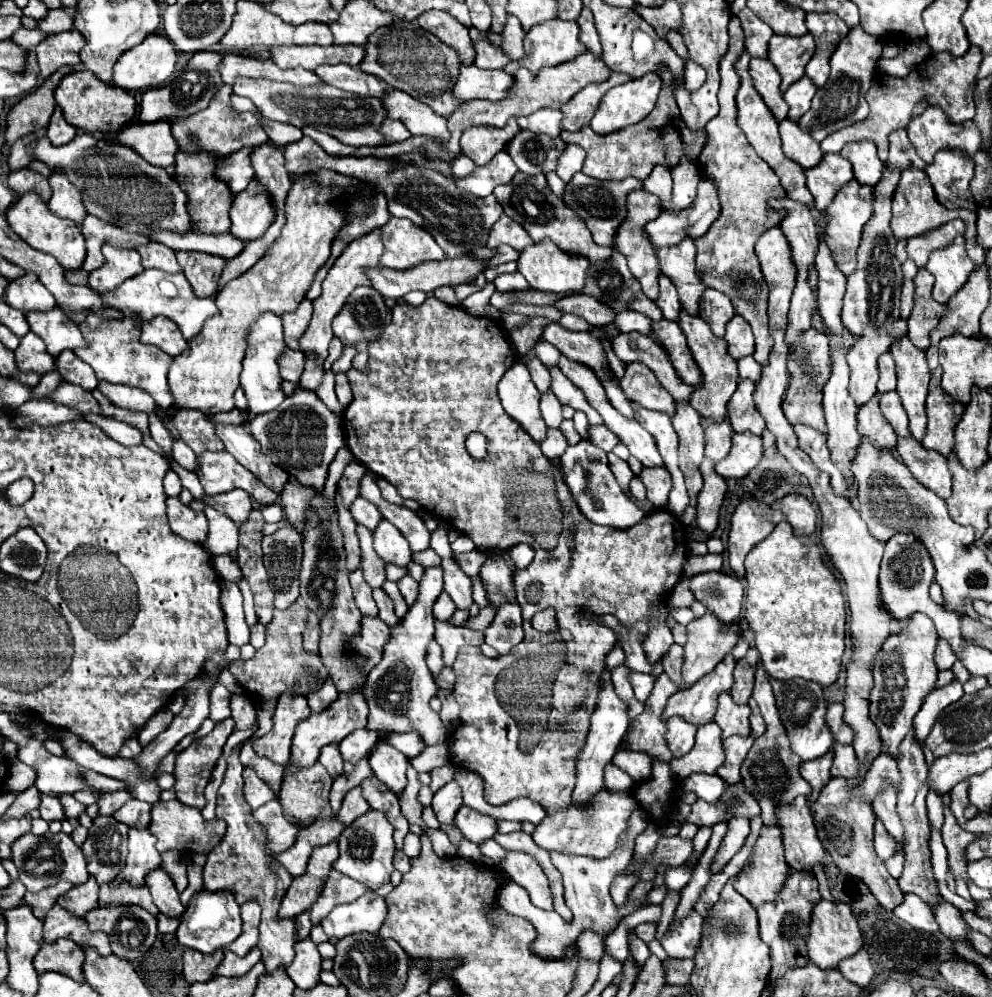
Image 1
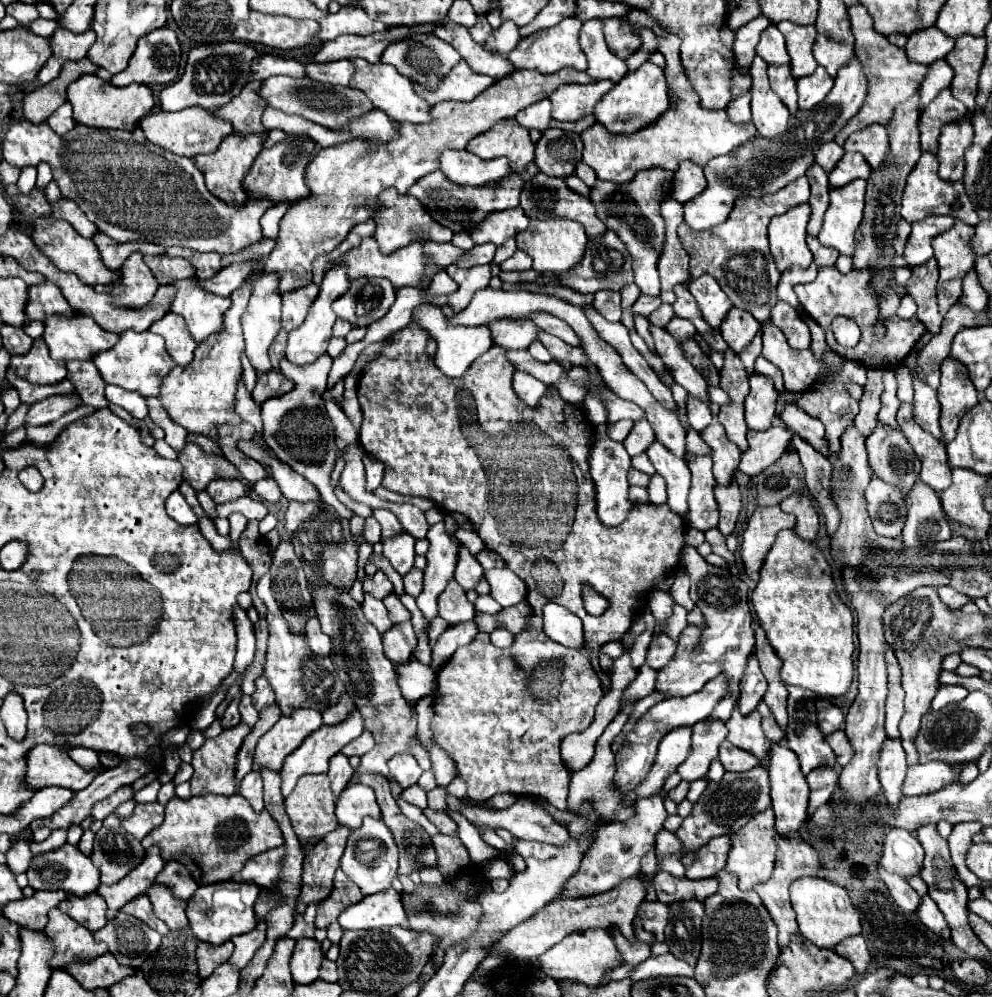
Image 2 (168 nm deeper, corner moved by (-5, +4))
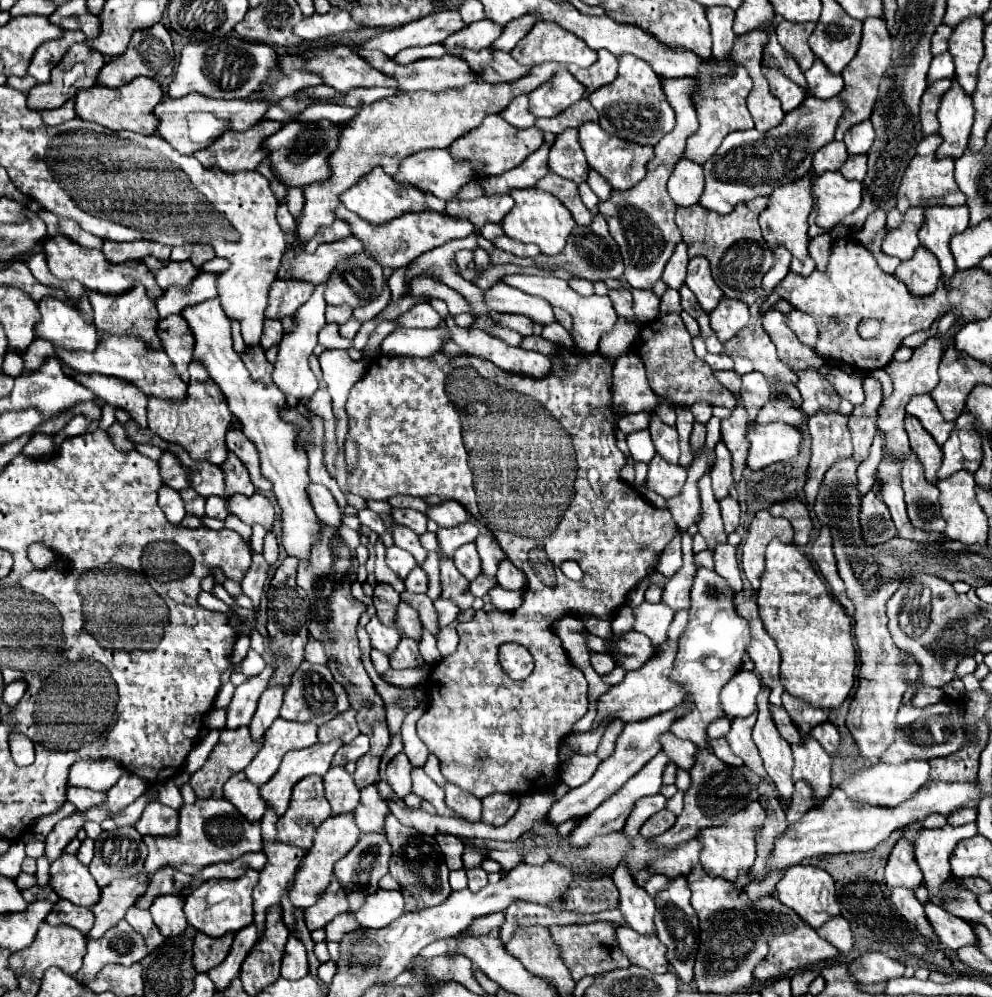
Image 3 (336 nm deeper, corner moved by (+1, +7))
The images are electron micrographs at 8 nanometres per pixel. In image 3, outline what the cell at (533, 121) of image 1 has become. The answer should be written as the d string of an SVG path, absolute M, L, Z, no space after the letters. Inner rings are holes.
M521 95L521 97L515 97L501 113L501 117L511 123L513 127L517 129L527 129L535 123L535 117L533 113L529 113L529 99L527 95Z

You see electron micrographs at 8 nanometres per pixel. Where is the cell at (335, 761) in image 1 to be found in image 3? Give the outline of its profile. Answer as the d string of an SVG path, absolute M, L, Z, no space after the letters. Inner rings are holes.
M333 765L323 777L325 797L335 815L351 813L359 803L359 789L343 765Z

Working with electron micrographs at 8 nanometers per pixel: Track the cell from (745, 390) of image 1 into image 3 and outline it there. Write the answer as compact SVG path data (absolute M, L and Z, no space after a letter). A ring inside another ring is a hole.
M757 371L747 373L741 379L743 379L741 397L745 401L749 421L755 421L759 409L771 401L771 387L769 387L769 381L765 381L765 377L761 377L761 373Z

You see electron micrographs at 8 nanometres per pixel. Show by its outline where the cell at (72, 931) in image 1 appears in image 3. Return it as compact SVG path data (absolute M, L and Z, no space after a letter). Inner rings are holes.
M43 921L39 925L35 941L29 947L21 949L21 953L13 953L9 957L9 965L15 971L15 975L31 975L37 979L41 979L45 969L49 969L51 965L63 969L67 975L75 975L81 969L85 945L87 945L87 939L79 929L73 929L71 925L49 925L47 921Z

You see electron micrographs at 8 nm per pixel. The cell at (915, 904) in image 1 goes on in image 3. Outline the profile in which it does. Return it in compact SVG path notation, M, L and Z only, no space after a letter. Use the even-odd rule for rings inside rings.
M929 901L925 903L925 913L927 913L927 919L929 919L937 939L945 947L959 949L963 945L975 945L975 935L973 935L973 929L969 923L961 921L959 917L953 917L945 909L941 909Z

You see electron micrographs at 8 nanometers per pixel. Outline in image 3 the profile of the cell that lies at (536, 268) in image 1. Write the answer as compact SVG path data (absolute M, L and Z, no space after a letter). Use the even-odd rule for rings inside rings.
M513 189L509 195L515 199L515 207L509 211L505 221L501 223L505 235L519 243L537 245L543 255L559 255L567 245L567 237L577 225L571 213L563 207L563 203L555 199L553 195L539 189Z

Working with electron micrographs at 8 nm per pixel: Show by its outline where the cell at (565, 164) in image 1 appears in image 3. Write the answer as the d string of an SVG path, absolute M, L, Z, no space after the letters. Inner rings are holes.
M589 169L589 173L587 173L587 185L593 189L593 193L595 193L601 201L609 199L611 185L609 185L609 183L607 183L595 169Z

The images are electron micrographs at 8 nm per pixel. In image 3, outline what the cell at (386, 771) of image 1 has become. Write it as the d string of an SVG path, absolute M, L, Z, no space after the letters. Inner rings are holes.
M405 753L395 755L387 763L387 781L399 799L403 799L411 791L411 769L413 767Z

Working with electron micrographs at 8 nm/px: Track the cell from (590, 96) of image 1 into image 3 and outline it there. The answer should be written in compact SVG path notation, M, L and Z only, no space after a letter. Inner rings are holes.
M563 69L557 71L551 81L529 93L529 107L535 117L555 117L583 99L585 93L587 89L569 71Z

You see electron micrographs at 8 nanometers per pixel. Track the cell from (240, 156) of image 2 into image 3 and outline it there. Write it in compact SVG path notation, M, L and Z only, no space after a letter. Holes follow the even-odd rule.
M263 119L243 133L227 131L195 157L207 167L217 167L225 173L253 171L265 159L265 151L261 151L261 141L277 133L277 129L281 127L283 123Z

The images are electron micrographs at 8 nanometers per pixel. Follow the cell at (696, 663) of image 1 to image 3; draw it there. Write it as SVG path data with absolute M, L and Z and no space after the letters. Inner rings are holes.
M665 641L665 643L661 643L657 647L657 655L653 655L641 669L627 671L625 679L619 685L611 687L611 691L607 691L599 699L597 717L595 717L593 729L603 719L615 719L615 717L619 717L621 721L629 723L629 721L641 721L641 719L647 719L647 717L653 717L653 715L659 715L663 711L669 711L669 709L677 707L683 701L683 697L685 697L685 687L677 685L675 681L671 681L667 677L667 673L673 667L675 653L677 653L677 643Z

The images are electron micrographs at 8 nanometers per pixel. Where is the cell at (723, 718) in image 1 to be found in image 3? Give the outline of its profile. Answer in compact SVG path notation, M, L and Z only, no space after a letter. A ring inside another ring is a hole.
M753 713L751 717L745 717L745 719L731 719L731 729L725 735L725 739L729 741L733 753L737 757L741 757L743 763L749 769L753 769L753 773L757 773L759 777L767 777L761 755L757 753L757 747L753 745L753 739L751 739L751 729L755 725L755 717L757 717L757 713Z

